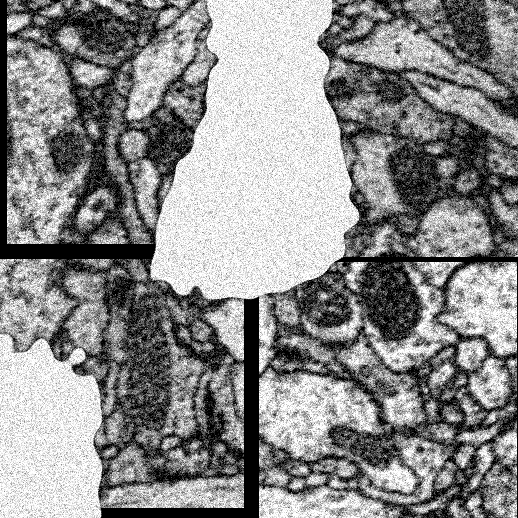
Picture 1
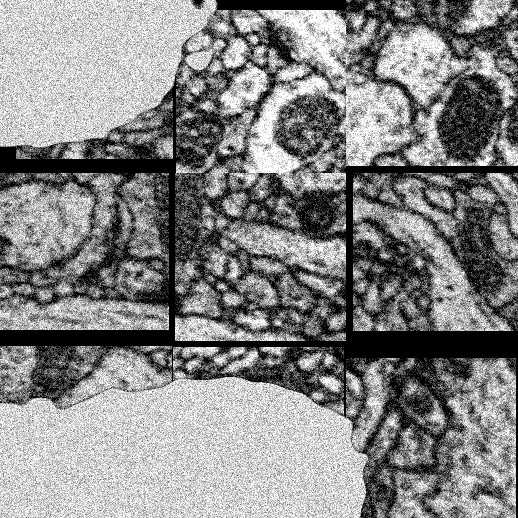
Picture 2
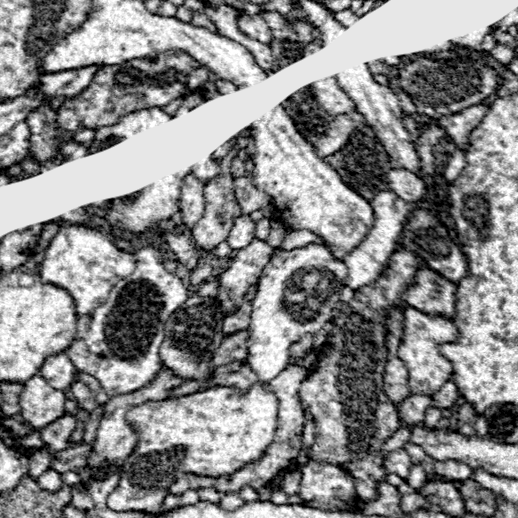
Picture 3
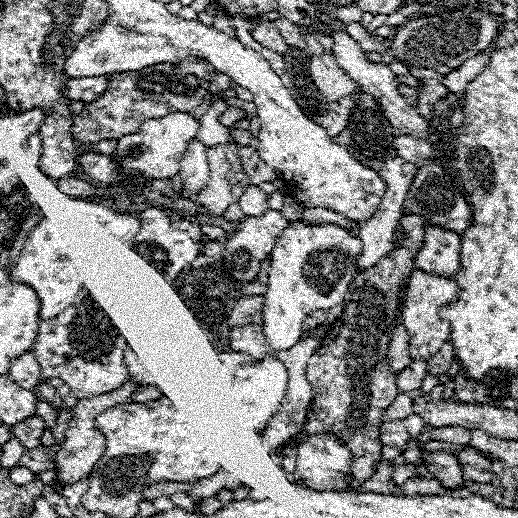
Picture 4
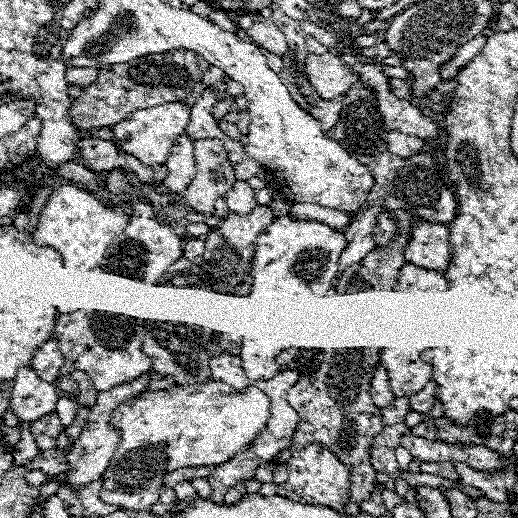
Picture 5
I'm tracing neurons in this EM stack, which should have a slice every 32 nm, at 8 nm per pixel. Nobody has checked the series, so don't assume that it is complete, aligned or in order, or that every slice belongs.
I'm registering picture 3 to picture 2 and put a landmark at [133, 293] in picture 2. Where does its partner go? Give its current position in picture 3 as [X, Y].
[318, 500]

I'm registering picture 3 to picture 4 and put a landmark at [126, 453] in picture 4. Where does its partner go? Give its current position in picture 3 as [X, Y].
[155, 451]

